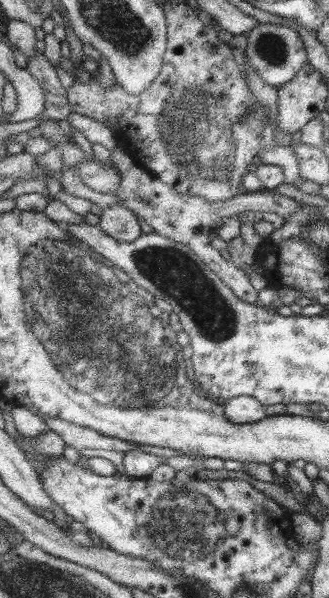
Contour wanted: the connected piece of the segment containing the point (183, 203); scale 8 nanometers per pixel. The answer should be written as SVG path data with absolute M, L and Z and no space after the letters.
M120 147L114 148L109 157L119 172L117 187L111 191L111 195L119 202L119 206L128 209L138 220L146 221L157 235L185 244L202 260L202 263L206 264L206 267L221 276L222 283L232 289L237 295L237 299L244 300L245 303L256 302L257 291L250 286L247 276L242 270L234 267L230 262L226 262L220 253L210 245L208 233L212 231L212 223L217 222L220 218L225 220L234 217L234 214L240 212L269 212L286 219L297 213L296 202L273 191L260 190L257 192L244 191L226 202L207 203L200 197L181 195L168 185L161 183L144 171L144 168L140 167L133 157Z

